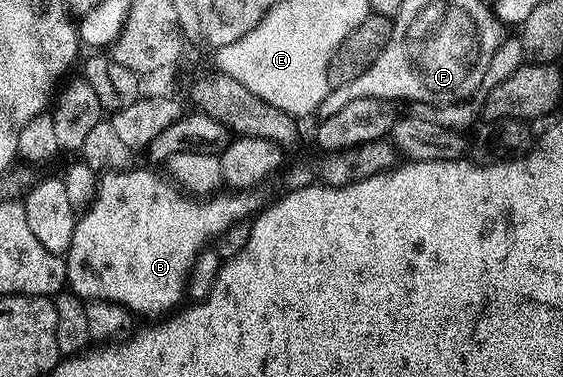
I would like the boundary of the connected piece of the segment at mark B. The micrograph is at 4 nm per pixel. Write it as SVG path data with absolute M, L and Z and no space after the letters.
M131 167L101 174L99 181L102 182L98 185L98 194L95 195L90 210L75 220L72 243L64 254L66 279L69 292L87 302L111 301L124 306L134 315L166 315L183 304L186 280L198 254L223 230L237 221L245 221L251 215L257 214L260 209L257 197L259 194L254 191L226 191L205 199L193 199L180 192L173 184L168 185L152 170L138 168Z

